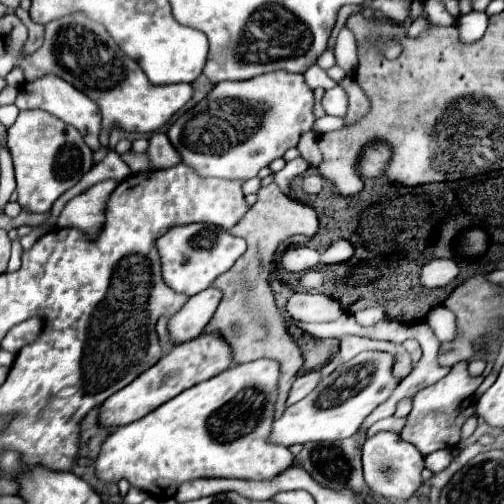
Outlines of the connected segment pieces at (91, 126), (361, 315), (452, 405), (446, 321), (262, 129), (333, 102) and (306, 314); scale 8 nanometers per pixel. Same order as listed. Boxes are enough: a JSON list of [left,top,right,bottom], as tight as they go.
[[16,74,100,150],[354,306,384,328],[400,362,484,456],[426,306,456,342],[168,72,314,180],[322,86,348,116],[286,292,340,322]]

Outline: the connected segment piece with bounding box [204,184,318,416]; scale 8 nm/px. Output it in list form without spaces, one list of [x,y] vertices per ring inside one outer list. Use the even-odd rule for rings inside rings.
[[[276,184],[260,188],[256,204],[250,206],[250,210],[234,228],[230,228],[230,232],[238,232],[234,236],[242,236],[246,240],[248,250],[244,252],[242,258],[236,260],[236,264],[226,274],[218,276],[212,284],[222,290],[224,298],[216,314],[204,328],[204,334],[220,334],[224,340],[228,340],[226,344],[232,348],[234,364],[252,362],[256,358],[270,358],[280,364],[278,400],[274,406],[274,416],[280,416],[284,412],[288,390],[296,378],[296,372],[302,366],[302,360],[298,346],[290,340],[284,328],[284,318],[274,308],[274,296],[272,290],[268,288],[268,268],[282,240],[294,234],[316,234],[316,230],[318,230],[318,216],[310,206],[300,204],[292,198],[284,198],[284,194],[280,192],[280,188],[276,188]]]

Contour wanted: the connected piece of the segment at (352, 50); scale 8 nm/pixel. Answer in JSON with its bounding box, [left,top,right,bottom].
[334,27,357,74]

